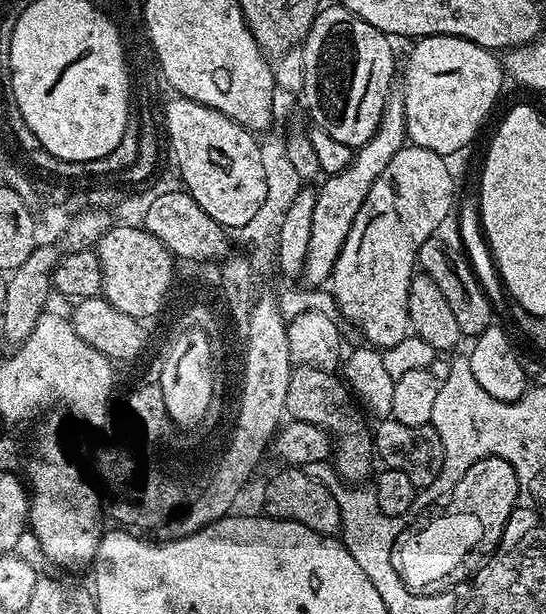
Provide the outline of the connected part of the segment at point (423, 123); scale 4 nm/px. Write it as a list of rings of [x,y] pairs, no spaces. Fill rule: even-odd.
[[[450,35],[421,37],[413,45],[408,66],[402,69],[408,141],[441,155],[467,150],[506,82],[501,58],[478,43]]]

